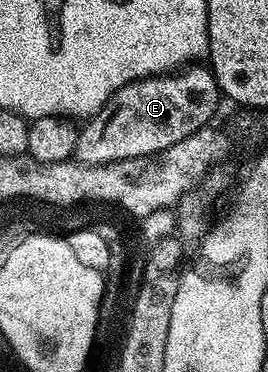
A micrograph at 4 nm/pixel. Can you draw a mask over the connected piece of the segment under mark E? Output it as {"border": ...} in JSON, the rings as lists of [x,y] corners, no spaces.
{"border":[[[188,63],[171,75],[142,77],[139,81],[126,83],[126,87],[119,89],[93,117],[83,122],[76,144],[75,160],[86,165],[105,165],[161,153],[166,147],[174,147],[174,143],[186,139],[186,135],[194,135],[194,131],[209,124],[222,102],[222,94],[211,68],[207,64],[200,64],[204,63]]]}

